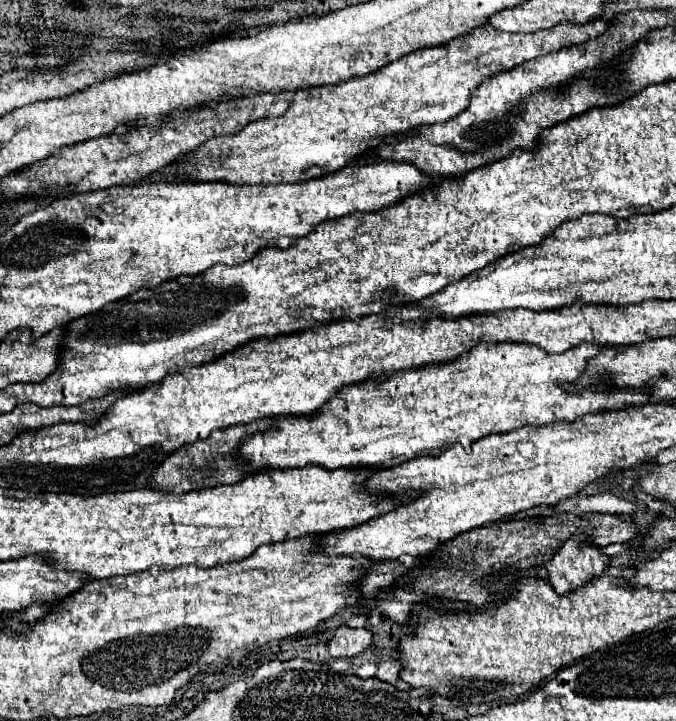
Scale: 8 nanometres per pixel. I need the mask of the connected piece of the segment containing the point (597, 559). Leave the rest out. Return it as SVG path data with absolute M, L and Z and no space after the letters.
M568 538L564 546L546 562L548 580L558 594L568 594L584 582L600 576L608 566L610 558L596 546L588 546L588 538Z

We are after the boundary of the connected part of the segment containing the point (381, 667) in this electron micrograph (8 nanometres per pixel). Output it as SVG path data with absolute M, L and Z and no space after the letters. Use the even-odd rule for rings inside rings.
M386 660L386 662L380 662L380 664L378 664L376 678L382 680L382 682L388 682L388 684L396 684L398 672L400 672L398 660Z

